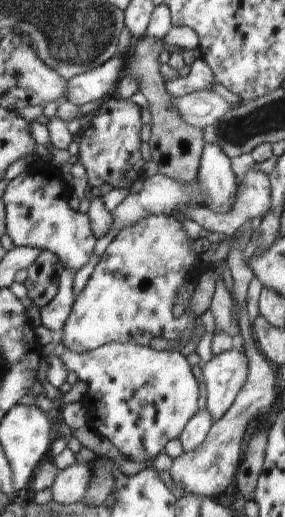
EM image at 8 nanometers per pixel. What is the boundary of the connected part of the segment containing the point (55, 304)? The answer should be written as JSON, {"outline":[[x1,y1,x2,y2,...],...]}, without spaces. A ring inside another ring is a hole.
{"outline":[[66,270,61,274,58,284,58,292,55,298,41,309,42,326,51,332,61,332,68,318,72,313,72,308,77,302,77,272]]}

